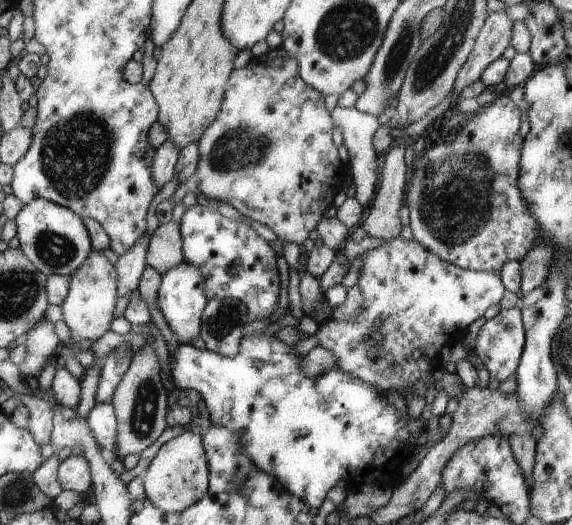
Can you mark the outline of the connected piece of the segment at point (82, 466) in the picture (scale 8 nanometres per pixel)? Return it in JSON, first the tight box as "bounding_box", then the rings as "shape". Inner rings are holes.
{"bounding_box":[57,455,91,494],"shape":[[[70,455],[57,470],[60,486],[64,491],[86,494],[91,487],[91,472],[84,455]]]}

